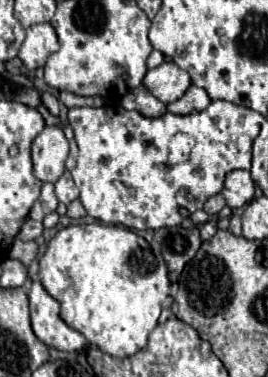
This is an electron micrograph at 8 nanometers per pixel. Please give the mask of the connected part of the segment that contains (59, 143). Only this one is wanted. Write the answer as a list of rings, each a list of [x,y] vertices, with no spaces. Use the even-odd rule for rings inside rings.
[[[46,126],[32,142],[34,176],[42,182],[56,182],[64,174],[68,140],[58,126]]]

